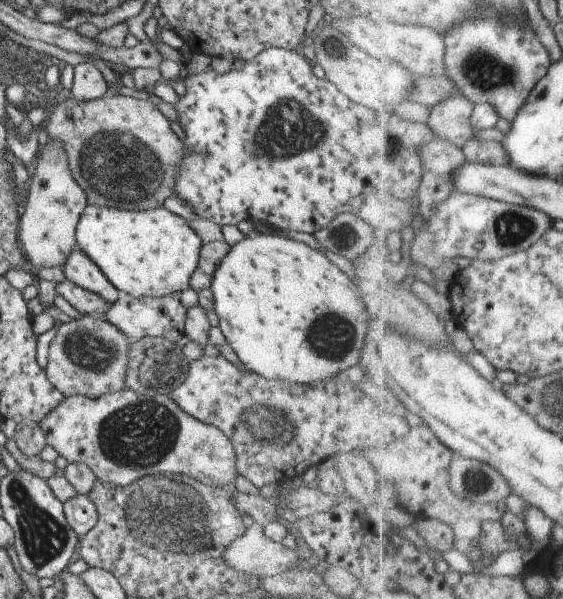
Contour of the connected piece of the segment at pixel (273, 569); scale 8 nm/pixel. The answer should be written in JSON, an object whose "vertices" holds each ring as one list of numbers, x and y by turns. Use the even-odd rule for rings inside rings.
{"vertices":[[253,523,245,532,225,546,223,562,235,572,249,576,271,577,284,575,287,568,299,562,299,551,271,542,263,535,262,526]]}

